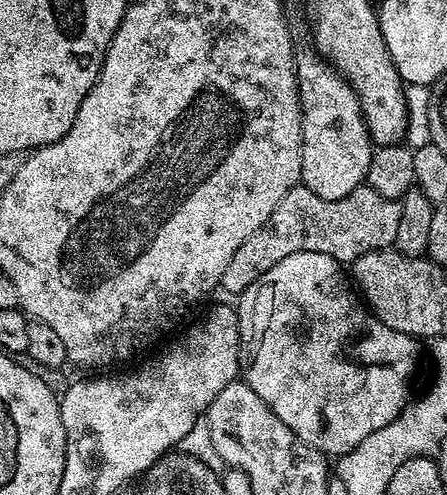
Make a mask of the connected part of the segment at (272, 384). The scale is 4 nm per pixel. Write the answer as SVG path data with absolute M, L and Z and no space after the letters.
M315 251L292 253L292 257L284 257L284 261L276 261L276 265L272 265L272 269L268 269L268 273L264 273L256 281L252 281L252 285L248 285L237 296L238 303L236 302L238 328L242 331L241 378L252 389L252 393L256 393L256 397L260 397L260 401L264 401L264 405L268 405L272 409L272 413L276 413L276 417L280 417L280 421L284 421L284 425L288 425L292 429L292 433L296 433L296 437L300 437L300 441L312 445L327 457L341 457L352 449L356 449L356 445L360 445L360 441L364 441L364 437L368 437L376 429L384 429L384 425L393 423L395 417L406 408L407 402L411 398L410 382L413 381L414 370L418 367L418 347L420 347L419 340L415 339L413 335L393 331L388 329L388 325L381 323L356 294L355 288L351 286L348 279L348 284L346 284L341 270L343 271L343 268L338 260L328 257L324 253Z

